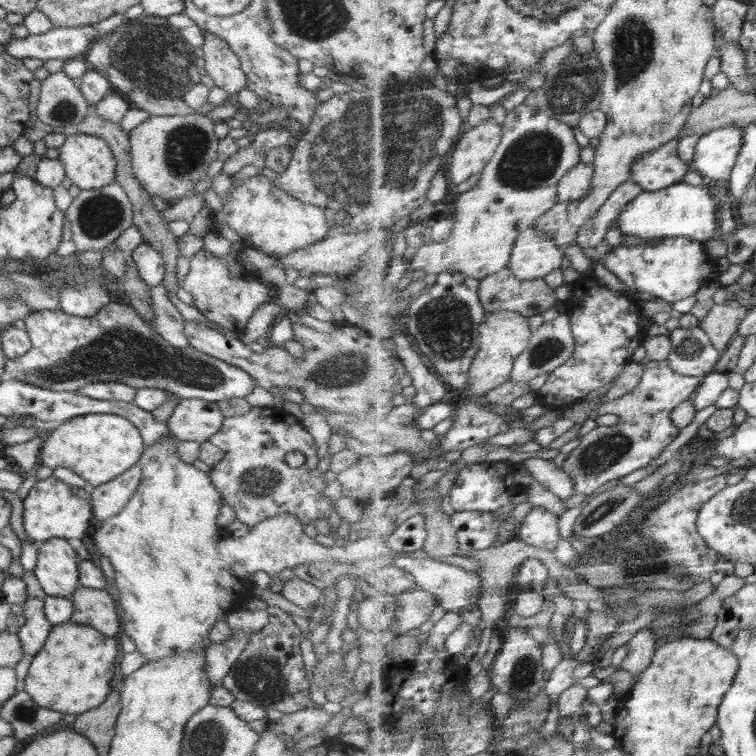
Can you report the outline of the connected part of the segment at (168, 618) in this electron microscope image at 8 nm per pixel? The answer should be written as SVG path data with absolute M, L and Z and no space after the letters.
M172 435L164 442L145 445L144 453L137 463L142 468L142 479L138 483L129 503L116 516L100 524L94 542L104 556L108 556L115 570L113 581L124 616L120 618L125 634L134 640L137 650L147 661L158 661L166 657L204 649L211 643L211 626L232 612L231 608L242 606L242 589L251 572L280 573L284 568L295 568L298 564L318 562L350 563L354 568L368 564L383 563L390 551L387 546L386 526L379 520L373 526L349 533L345 543L332 547L317 544L303 532L302 523L293 514L279 514L262 520L241 539L222 539L216 519L223 502L218 489L208 475L191 464L186 464L176 454L176 438Z

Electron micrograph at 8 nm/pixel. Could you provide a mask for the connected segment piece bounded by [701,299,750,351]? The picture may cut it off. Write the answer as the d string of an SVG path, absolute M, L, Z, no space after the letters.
M737 299L717 304L701 321L701 327L711 336L713 345L725 351L738 336L741 324L749 316L749 308Z

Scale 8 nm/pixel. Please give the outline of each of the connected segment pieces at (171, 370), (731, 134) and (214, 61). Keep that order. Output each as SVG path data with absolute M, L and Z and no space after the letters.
M109 302L90 317L77 317L62 310L32 311L25 318L31 347L26 354L5 359L2 380L26 381L56 392L77 392L82 386L97 382L121 382L134 389L156 388L172 392L179 399L200 398L220 404L230 398L245 398L255 388L255 380L241 368L204 354L191 346L174 348L128 304Z
M742 127L717 128L701 137L693 162L707 181L727 184L743 148L745 130Z
M203 33L203 35L205 37L201 48L204 51L203 59L206 61L203 73L210 76L216 86L226 90L231 96L230 99L233 100L233 96L235 96L239 90L246 87L247 83L247 76L245 72L242 72L240 60L238 60L238 56L230 50L230 46L226 46L226 42L222 42L222 38L212 33Z

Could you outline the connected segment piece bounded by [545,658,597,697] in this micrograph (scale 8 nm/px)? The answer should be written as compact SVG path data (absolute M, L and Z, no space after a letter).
M564 658L552 671L545 692L551 697L562 696L575 686L576 680L592 676L596 672L596 668L593 662Z

